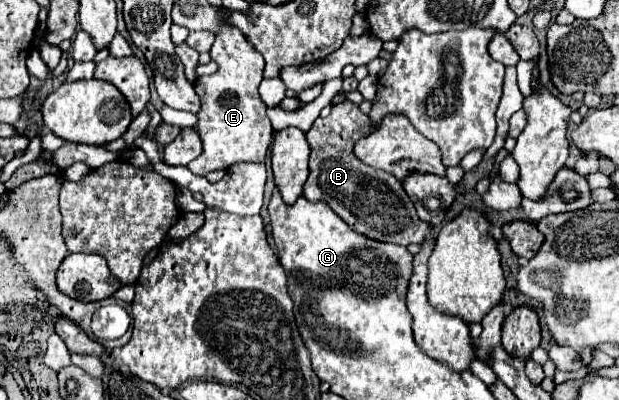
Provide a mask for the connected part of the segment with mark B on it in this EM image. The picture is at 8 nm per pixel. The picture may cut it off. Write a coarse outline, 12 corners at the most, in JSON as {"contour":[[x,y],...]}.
{"contour":[[331,106],[307,132],[303,194],[355,232],[421,244],[401,182],[353,156],[369,118]]}

